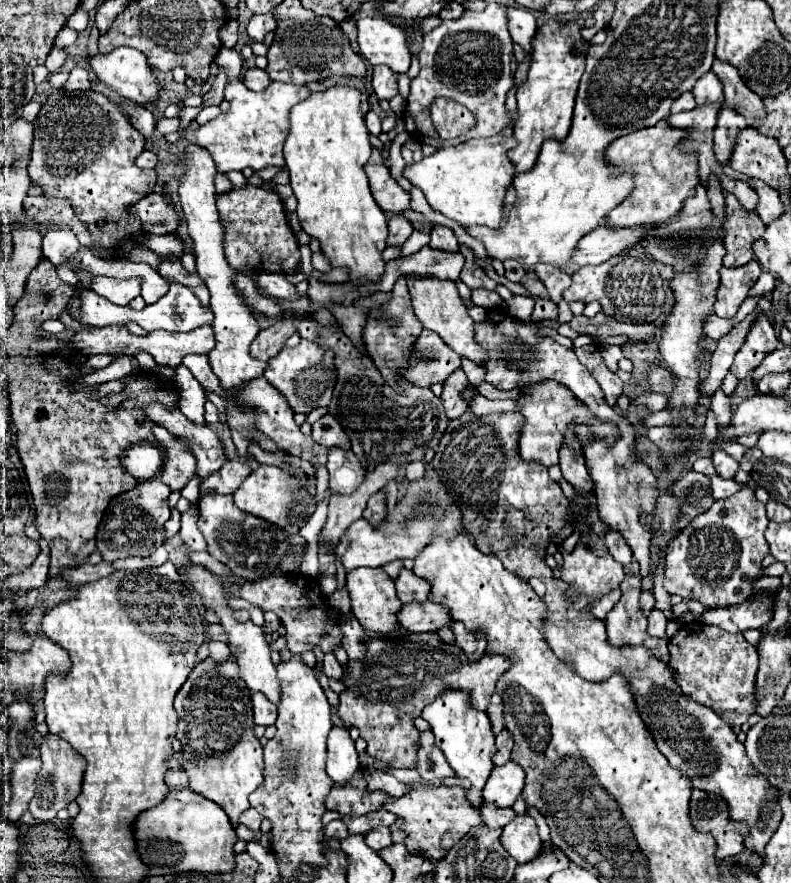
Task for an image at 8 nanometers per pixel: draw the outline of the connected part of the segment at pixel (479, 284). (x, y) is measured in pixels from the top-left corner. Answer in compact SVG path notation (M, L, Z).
M464 244L460 246L460 252L462 252L464 258L466 258L464 272L460 274L460 280L462 280L464 284L468 284L470 288L488 288L488 290L494 290L494 288L496 288L496 282L490 280L490 278L486 276L486 272L476 264L474 252L472 252L468 246L464 246Z

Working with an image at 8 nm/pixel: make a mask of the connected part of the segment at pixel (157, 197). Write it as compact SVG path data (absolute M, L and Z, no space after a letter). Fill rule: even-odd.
M148 194L142 198L132 212L140 216L144 232L150 234L174 234L180 228L180 214L172 200L166 200L162 194Z

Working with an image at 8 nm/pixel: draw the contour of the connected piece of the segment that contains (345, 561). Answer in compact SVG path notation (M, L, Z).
M422 476L418 482L412 482L406 490L408 492L402 498L398 498L394 510L388 512L388 516L380 526L374 528L364 518L360 518L338 540L332 554L338 556L346 572L352 572L362 566L382 568L388 562L404 558L414 560L420 554L420 550L424 550L436 536L452 540L458 534L468 534L462 522L462 512L454 504L452 496L448 494L440 478Z

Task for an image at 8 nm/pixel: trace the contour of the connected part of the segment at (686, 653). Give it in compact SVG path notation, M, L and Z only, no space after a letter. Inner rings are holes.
M690 622L680 626L668 648L676 682L694 702L712 708L730 726L742 726L756 712L758 652L740 632L728 634L718 626Z

